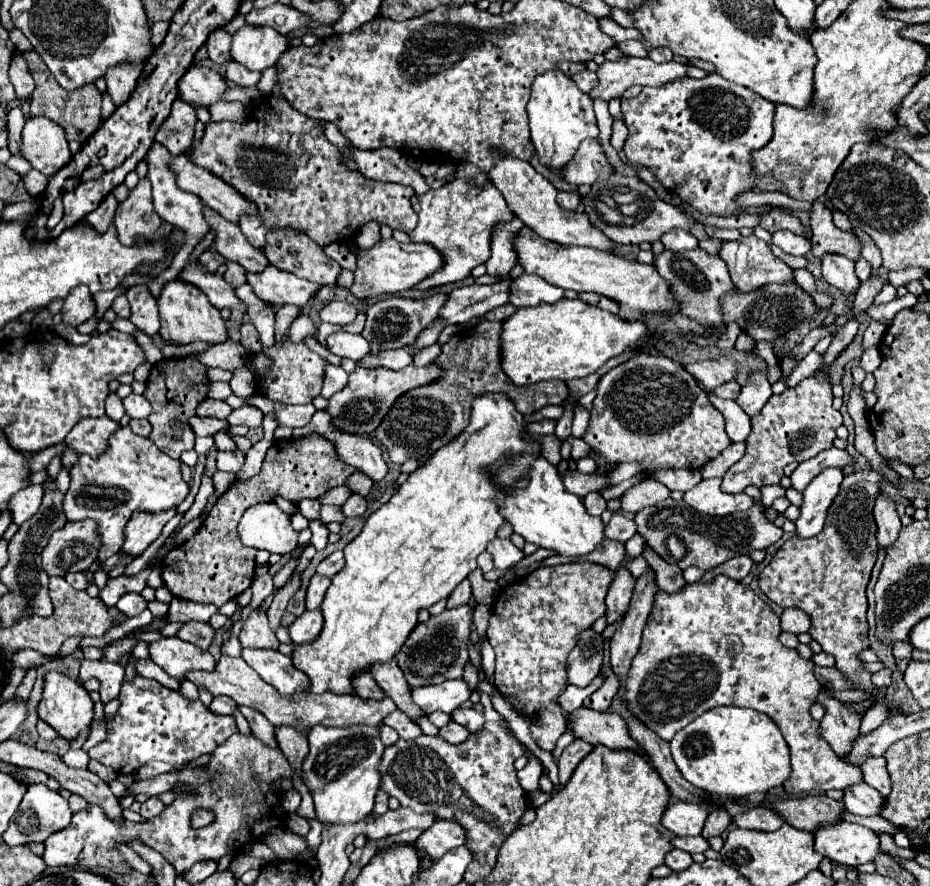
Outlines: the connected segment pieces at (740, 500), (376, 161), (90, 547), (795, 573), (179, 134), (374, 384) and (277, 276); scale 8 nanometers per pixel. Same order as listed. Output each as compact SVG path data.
M705 479L701 483L697 483L693 489L685 491L683 501L687 505L691 505L693 509L705 513L705 515L731 515L737 511L747 511L749 507L753 507L753 499L745 493L723 493L719 489L721 479Z
M349 149L349 151L361 175L375 181L409 185L413 187L415 195L423 195L425 191L429 191L429 185L425 183L425 179L417 173L417 169L409 167L401 151L395 151L395 149L375 149L375 151Z
M65 523L57 529L41 551L41 565L49 577L65 577L67 573L87 571L97 555L99 539L95 539L95 523Z
M877 471L847 475L833 499L825 527L811 539L787 539L773 555L769 565L759 575L759 589L779 607L797 607L811 619L809 635L835 657L835 667L859 691L871 697L857 703L847 703L851 711L863 713L877 703L879 689L871 683L871 673L859 659L861 651L869 649L867 639L867 583L877 561L877 525L873 519L875 495L881 491L883 477Z
M175 99L171 115L159 125L159 131L155 133L155 141L161 143L171 155L183 155L193 145L195 121L195 109L183 99Z
M431 363L427 367L403 367L399 371L391 371L391 369L365 369L365 367L357 367L351 375L349 375L349 383L343 391L335 393L329 399L329 407L327 413L333 415L333 423L335 427L339 427L341 431L351 431L355 435L369 435L373 433L379 423L383 421L383 417L387 415L387 411L393 407L393 403L405 395L407 391L421 387L421 385L429 385L435 379L441 377L441 367Z
M271 265L259 275L247 273L247 281L253 287L255 295L269 305L291 303L291 305L303 307L319 289L319 285L307 279L299 279L293 273L279 271Z

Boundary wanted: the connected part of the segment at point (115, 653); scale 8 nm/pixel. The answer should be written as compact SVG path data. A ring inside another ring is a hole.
M123 637L123 639L115 641L115 643L111 643L109 647L103 649L103 653L105 653L103 659L105 659L105 661L113 661L113 663L117 663L119 657L123 657L123 655L131 655L135 643L137 643L137 641L135 641L133 637Z

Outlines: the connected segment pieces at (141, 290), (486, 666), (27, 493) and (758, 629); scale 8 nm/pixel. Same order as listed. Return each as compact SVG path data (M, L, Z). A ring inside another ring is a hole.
M135 285L127 291L127 299L131 305L131 323L147 335L159 333L159 313L157 301L149 293L147 285Z
M485 639L483 641L483 651L481 651L481 657L483 657L483 671L487 673L487 675L491 675L493 673L493 669L495 669L495 653L493 653L493 649L489 647L489 641Z
M29 485L29 487L23 487L21 491L17 491L9 499L9 511L11 511L13 523L21 525L23 521L31 519L31 515L39 509L41 497L43 497L43 487L41 485Z
M717 575L713 583L689 583L679 593L667 595L661 591L655 597L655 607L647 619L647 627L643 629L643 639L639 653L635 655L629 675L623 683L625 693L623 701L635 719L639 719L645 727L657 733L661 739L669 741L675 731L683 729L691 719L699 717L707 709L715 705L737 705L751 707L769 715L775 721L781 735L785 737L791 753L791 775L783 783L785 793L811 793L811 791L827 791L827 789L845 789L851 783L863 781L861 769L851 767L837 759L827 747L827 741L819 737L819 723L809 715L809 707L817 701L821 691L819 681L813 675L813 661L799 657L795 649L787 649L779 641L781 627L779 617L771 611L771 607L757 597L747 585L739 581Z

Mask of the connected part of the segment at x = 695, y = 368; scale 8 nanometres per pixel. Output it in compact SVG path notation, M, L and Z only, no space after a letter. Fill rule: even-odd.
M719 355L717 359L711 361L699 361L699 363L689 363L685 369L707 389L715 389L723 385L725 381L731 381L737 373L737 367L731 359L725 355Z

